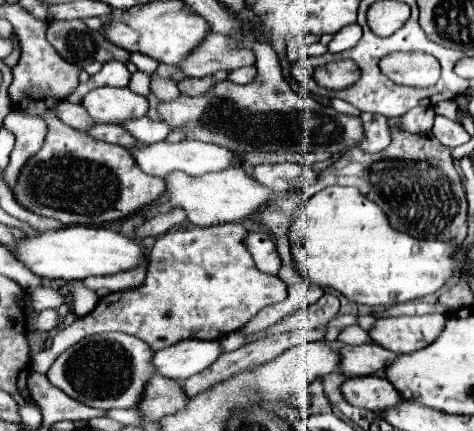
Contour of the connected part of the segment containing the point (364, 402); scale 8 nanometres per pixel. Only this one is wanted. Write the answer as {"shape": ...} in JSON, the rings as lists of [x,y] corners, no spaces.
{"shape":[[[366,375],[366,377],[352,377],[346,379],[340,387],[342,397],[352,403],[354,407],[368,409],[368,411],[382,411],[386,407],[392,407],[400,403],[400,395],[396,395],[396,389],[380,375]]]}

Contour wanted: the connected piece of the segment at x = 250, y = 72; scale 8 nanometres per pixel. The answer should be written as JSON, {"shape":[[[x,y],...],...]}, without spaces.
{"shape":[[[250,65],[250,67],[234,69],[234,71],[228,75],[228,79],[234,81],[234,83],[238,83],[238,85],[244,85],[244,83],[250,83],[250,81],[254,79],[254,75],[256,75],[256,69]]]}

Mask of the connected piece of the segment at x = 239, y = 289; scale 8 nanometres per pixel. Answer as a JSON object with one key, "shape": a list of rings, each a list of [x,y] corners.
{"shape":[[[228,223],[228,225],[212,225],[212,227],[194,227],[194,229],[178,229],[174,233],[162,235],[150,253],[150,269],[146,273],[146,279],[136,289],[126,289],[118,293],[110,293],[102,297],[96,305],[96,309],[84,317],[78,317],[70,327],[60,329],[56,337],[52,339],[52,345],[48,349],[42,349],[32,357],[30,369],[36,373],[46,373],[50,365],[58,359],[60,353],[76,345],[82,337],[92,333],[104,333],[104,331],[122,331],[128,335],[134,335],[148,343],[152,351],[170,347],[182,339],[220,339],[228,333],[234,333],[242,329],[250,317],[254,317],[260,309],[278,303],[286,297],[286,283],[278,279],[276,275],[266,275],[256,269],[254,259],[248,253],[246,247],[248,231],[240,223]]]}

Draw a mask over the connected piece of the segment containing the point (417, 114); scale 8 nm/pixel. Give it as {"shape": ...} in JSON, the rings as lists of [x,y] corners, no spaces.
{"shape":[[[414,107],[412,111],[404,113],[398,119],[392,119],[390,125],[398,127],[402,131],[410,131],[410,133],[422,133],[422,131],[430,131],[434,125],[434,109],[432,107]]]}

